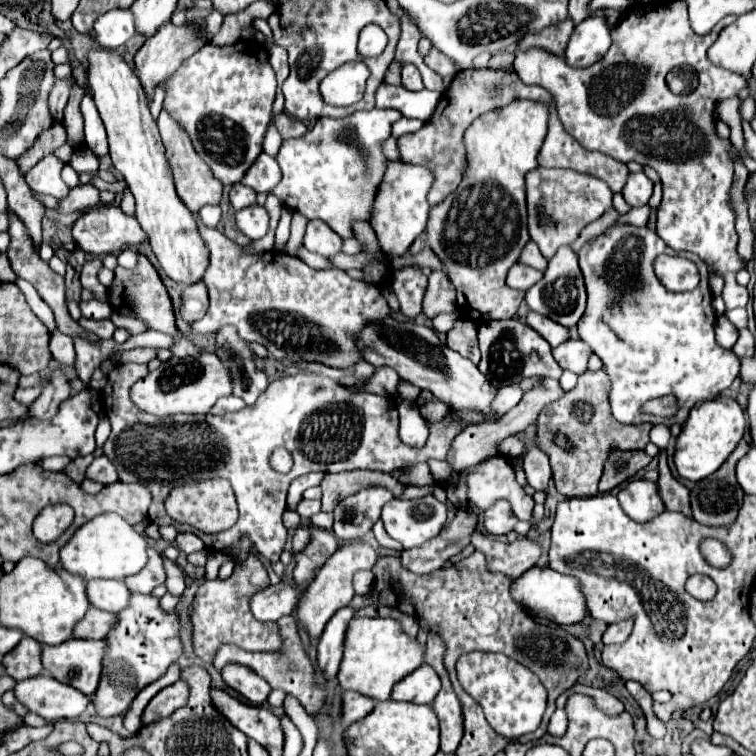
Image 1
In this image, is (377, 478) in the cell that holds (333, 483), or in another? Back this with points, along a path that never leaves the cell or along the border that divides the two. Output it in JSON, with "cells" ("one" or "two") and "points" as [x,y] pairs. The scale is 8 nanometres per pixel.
{"cells":"one","points":[[355,478]]}

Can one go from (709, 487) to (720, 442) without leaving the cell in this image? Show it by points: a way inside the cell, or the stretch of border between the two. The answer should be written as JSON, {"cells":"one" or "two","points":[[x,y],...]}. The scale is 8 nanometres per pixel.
{"cells":"two","points":[[696,483],[710,477],[710,474],[714,474],[730,457],[730,454],[733,454],[736,446],[743,439]]}

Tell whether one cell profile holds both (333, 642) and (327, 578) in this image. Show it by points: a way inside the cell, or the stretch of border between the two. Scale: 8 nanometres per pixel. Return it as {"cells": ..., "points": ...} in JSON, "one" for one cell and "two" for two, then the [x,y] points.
{"cells":"two","points":[[316,643],[320,639],[330,618],[340,608],[345,608],[348,605]]}

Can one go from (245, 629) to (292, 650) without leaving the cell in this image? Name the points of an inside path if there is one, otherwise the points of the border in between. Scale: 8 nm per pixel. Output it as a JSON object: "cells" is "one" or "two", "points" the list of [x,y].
{"cells":"two","points":[[212,662],[217,656],[218,650],[226,644],[238,646],[238,648],[247,651],[277,651],[277,649],[283,646],[277,622]]}

